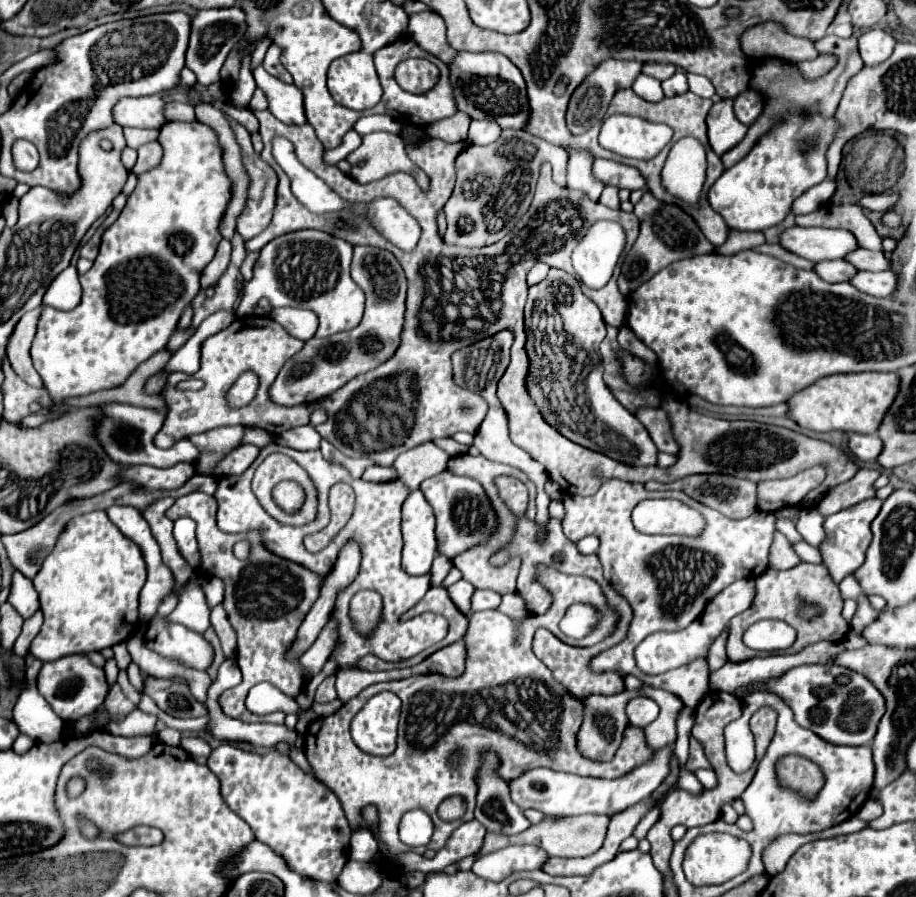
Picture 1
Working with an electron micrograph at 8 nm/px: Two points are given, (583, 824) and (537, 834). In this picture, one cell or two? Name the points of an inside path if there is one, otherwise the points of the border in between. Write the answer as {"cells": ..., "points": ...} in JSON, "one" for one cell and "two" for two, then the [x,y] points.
{"cells":"one","points":[[559,830]]}

